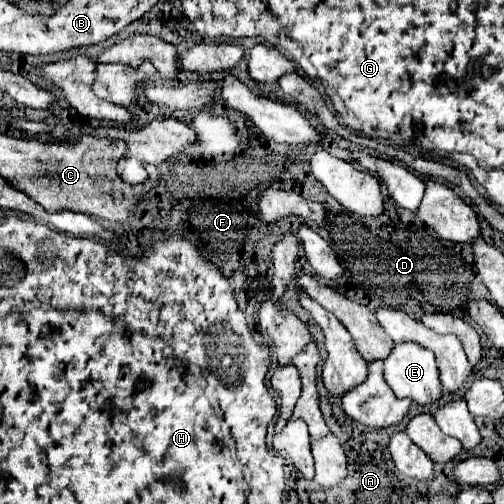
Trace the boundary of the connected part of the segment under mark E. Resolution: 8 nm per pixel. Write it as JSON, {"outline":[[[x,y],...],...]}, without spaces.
{"outline":[[[415,342],[395,344],[391,356],[385,360],[385,380],[387,380],[389,388],[395,392],[397,398],[409,398],[409,400],[413,400],[421,406],[439,400],[441,394],[443,394],[443,386],[439,382],[439,368],[435,364],[435,356],[429,350],[415,344]]]}

